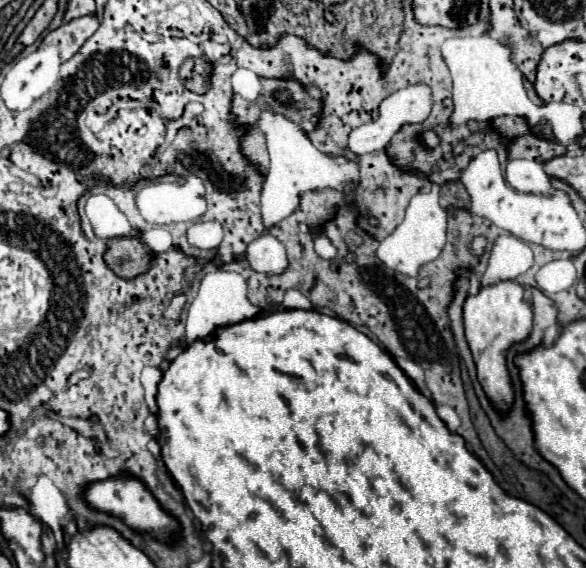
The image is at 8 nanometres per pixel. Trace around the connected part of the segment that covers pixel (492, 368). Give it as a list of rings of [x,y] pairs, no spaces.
[[[506,280],[482,288],[476,296],[468,296],[464,304],[466,340],[474,354],[478,382],[490,404],[500,414],[506,414],[514,404],[514,386],[506,366],[506,352],[512,344],[524,342],[532,330],[532,308],[522,300],[522,296],[524,288],[518,282]]]

